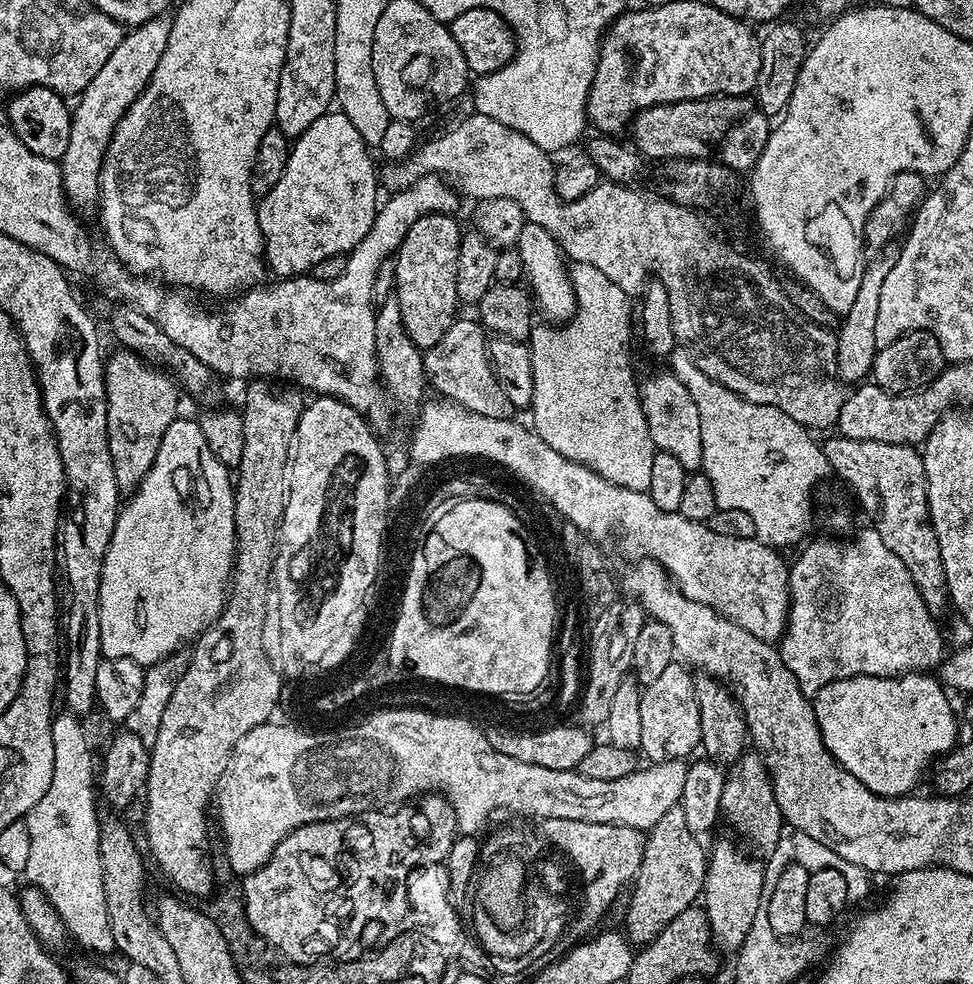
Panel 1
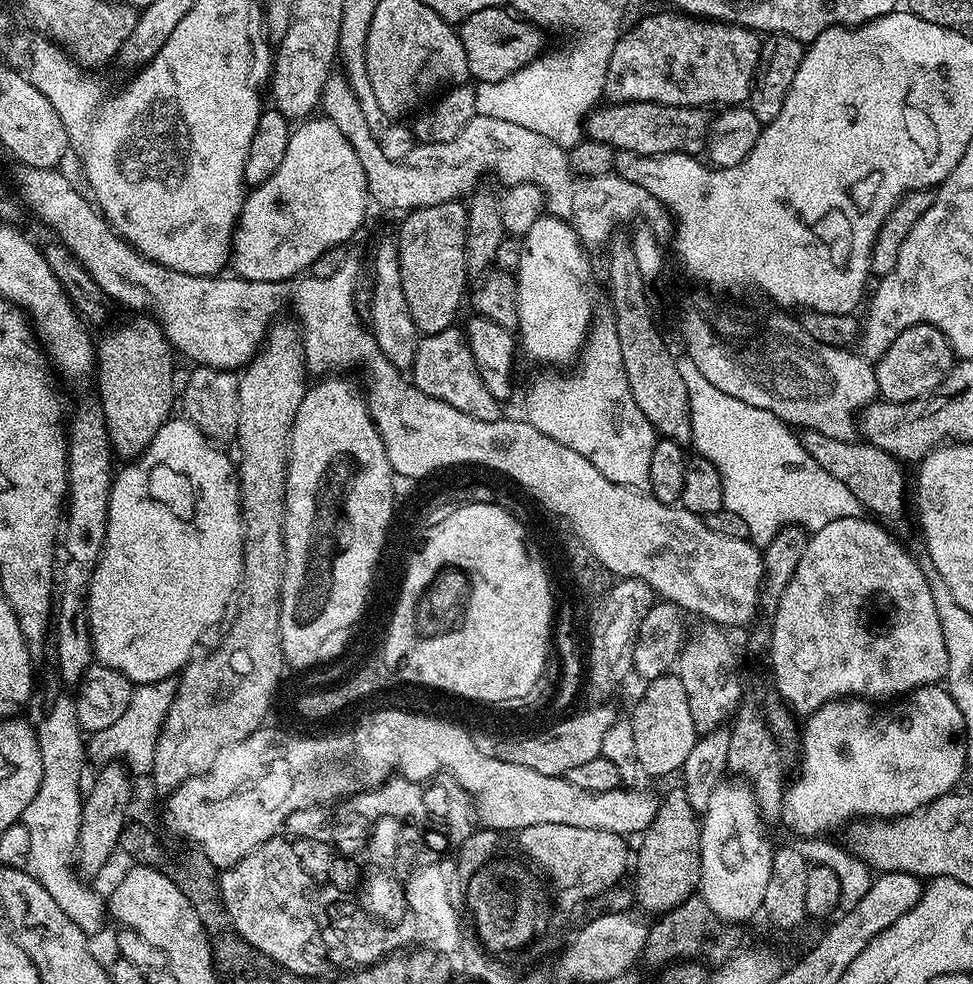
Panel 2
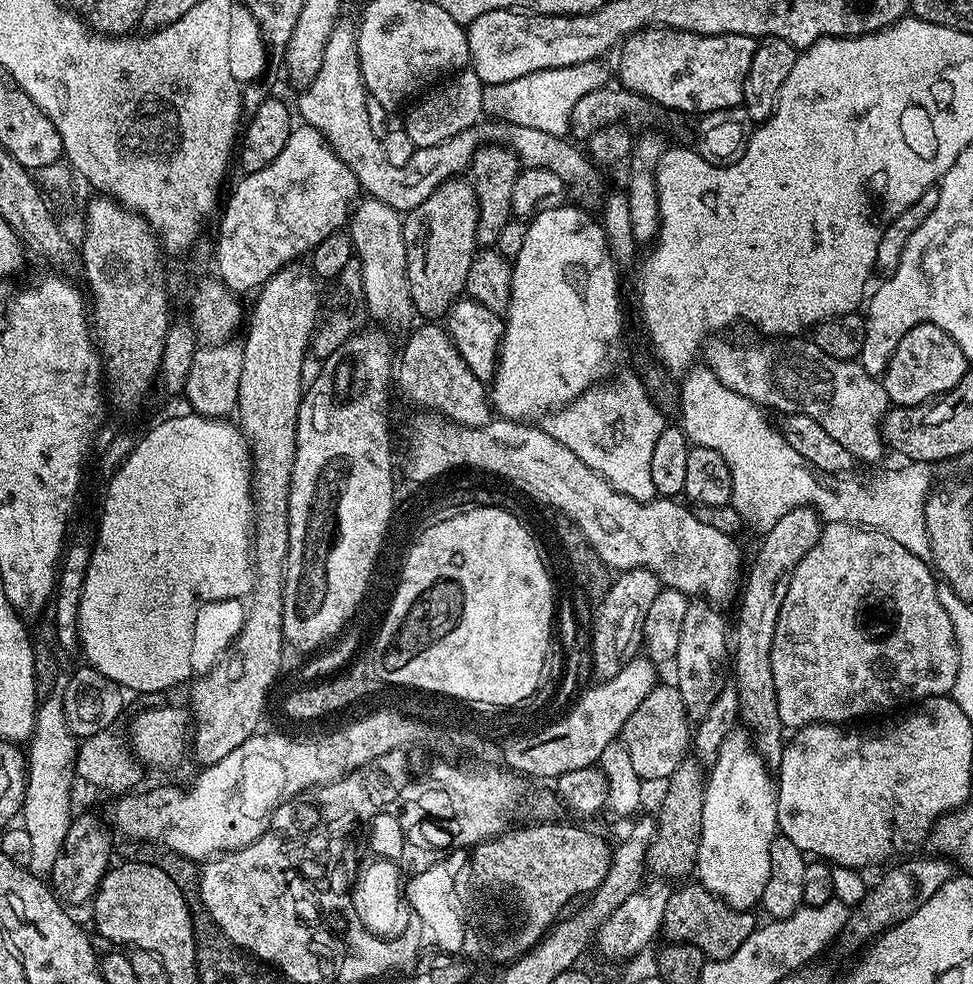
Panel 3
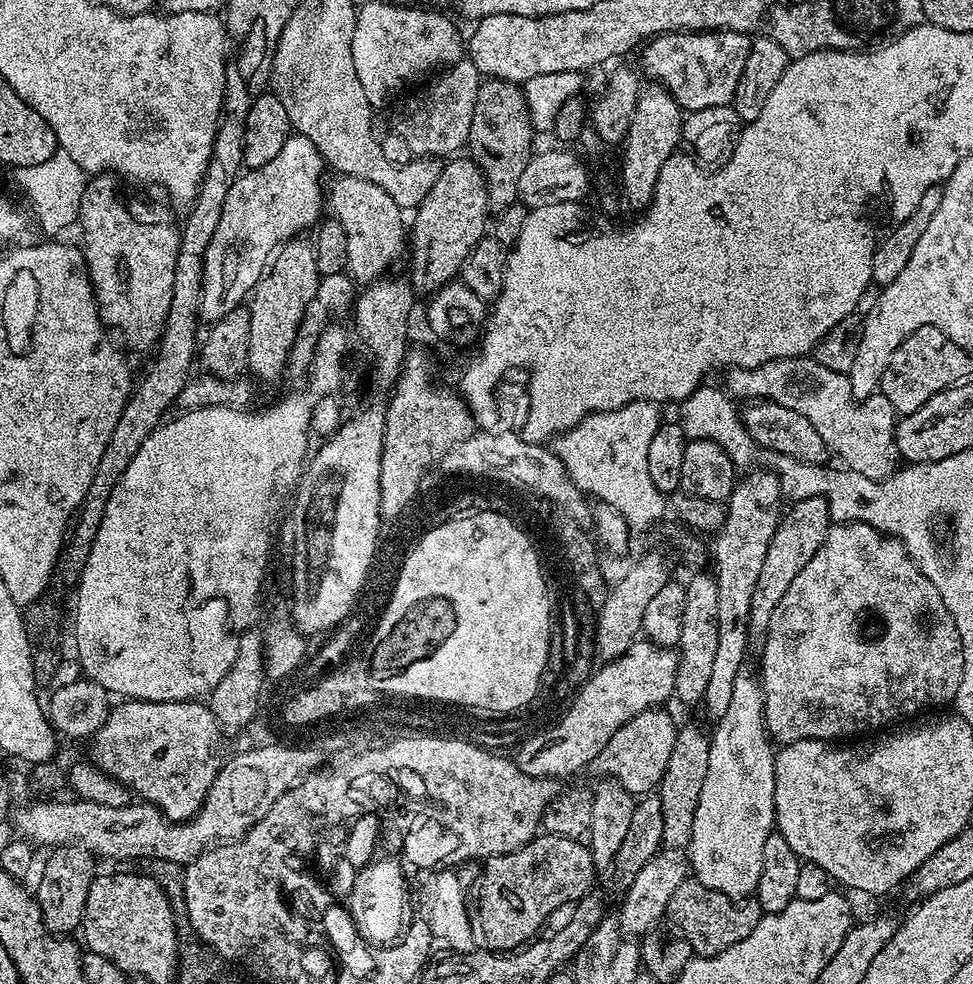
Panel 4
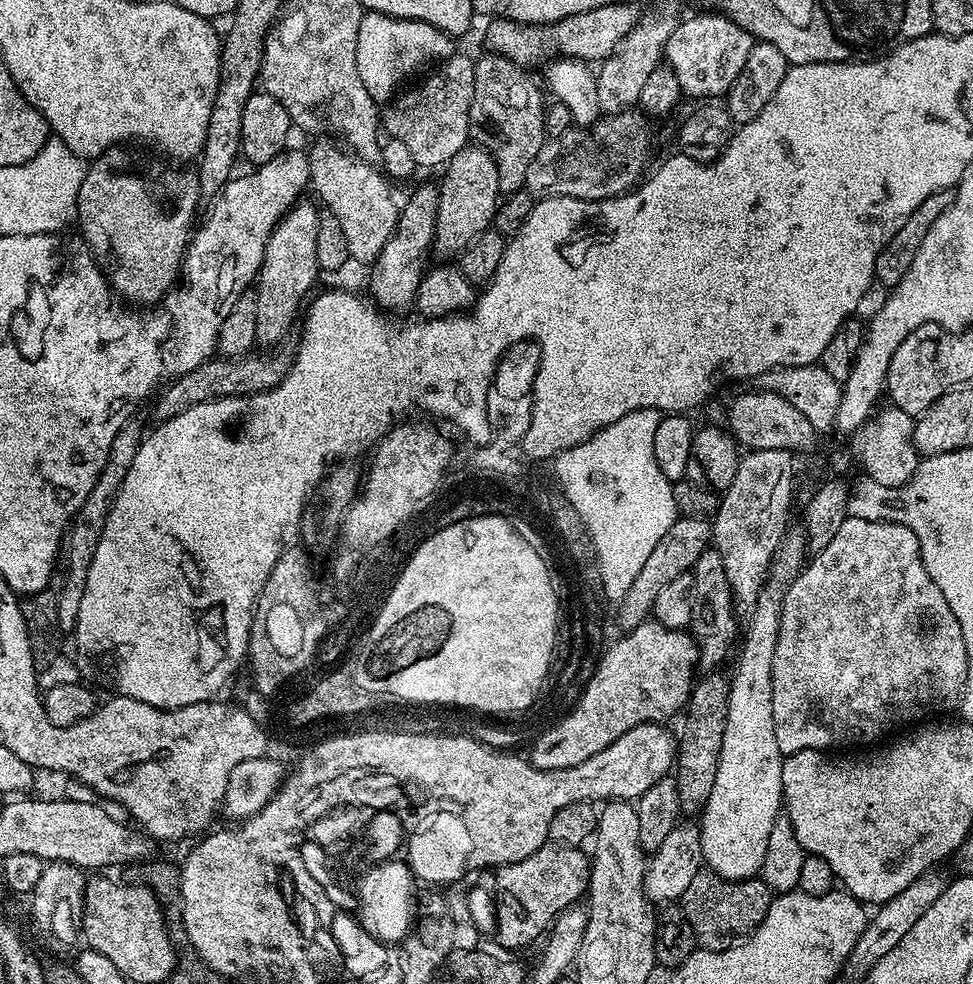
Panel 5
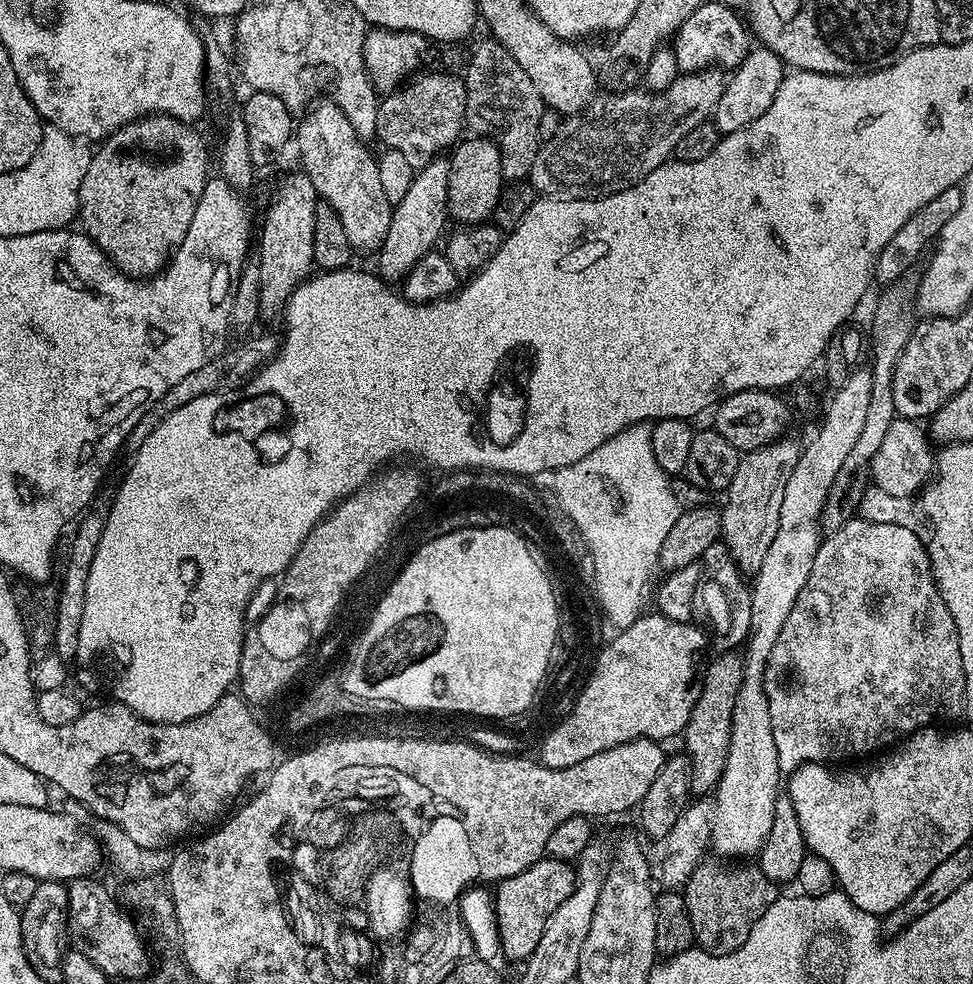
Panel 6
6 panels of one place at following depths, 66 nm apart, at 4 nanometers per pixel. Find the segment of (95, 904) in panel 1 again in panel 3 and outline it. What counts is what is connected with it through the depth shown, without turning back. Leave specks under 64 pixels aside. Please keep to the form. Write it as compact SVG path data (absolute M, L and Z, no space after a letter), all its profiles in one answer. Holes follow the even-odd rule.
M57 690L50 698L39 701L36 721L26 748L28 784L24 788L22 826L30 834L31 871L51 873L54 862L74 819L72 812L72 780L76 775L78 738L70 730L64 713L64 693ZM32 744L32 745L31 745ZM24 816L24 820L23 820Z

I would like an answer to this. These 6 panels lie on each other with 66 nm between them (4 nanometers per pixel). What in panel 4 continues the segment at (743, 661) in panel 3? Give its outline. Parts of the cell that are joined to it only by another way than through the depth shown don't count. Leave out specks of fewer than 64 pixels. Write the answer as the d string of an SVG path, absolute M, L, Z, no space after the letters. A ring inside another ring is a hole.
M824 496L802 498L793 503L793 508L783 513L780 524L774 530L774 538L770 538L770 550L766 550L766 559L762 562L762 574L758 574L758 586L754 586L754 602L750 602L750 618L748 619L748 638L753 645L763 645L768 637L770 618L774 614L774 606L786 594L790 582L798 578L798 570L818 554L822 542L826 542L828 529L834 521L830 514L828 499Z

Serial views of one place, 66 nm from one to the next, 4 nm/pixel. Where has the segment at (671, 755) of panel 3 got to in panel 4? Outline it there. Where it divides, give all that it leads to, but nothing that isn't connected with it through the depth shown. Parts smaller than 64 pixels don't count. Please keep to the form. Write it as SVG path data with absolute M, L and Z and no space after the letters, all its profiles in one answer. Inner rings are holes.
M663 707L647 708L642 714L630 718L610 742L594 758L590 766L591 771L608 772L611 779L621 784L626 791L633 794L648 794L659 785L666 774L666 766L670 762L670 754L674 754L676 745L677 721L672 721L672 716Z

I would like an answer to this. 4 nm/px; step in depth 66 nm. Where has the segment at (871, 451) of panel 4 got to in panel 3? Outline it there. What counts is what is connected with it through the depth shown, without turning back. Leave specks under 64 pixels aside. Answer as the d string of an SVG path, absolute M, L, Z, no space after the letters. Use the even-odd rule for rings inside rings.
M712 338L705 343L702 349L703 363L716 376L716 382L722 386L726 386L726 390L734 390L734 394L742 394L742 398L750 398L750 402L759 404L761 409L768 410L773 408L774 411L780 412L784 416L793 416L794 414L802 414L806 418L812 418L814 422L818 422L818 426L822 426L822 430L826 430L826 434L830 434L830 438L834 442L838 442L838 446L842 446L842 450L846 450L852 455L853 461L860 462L865 460L866 463L872 464L879 458L883 452L886 452L886 445L880 439L880 422L884 418L885 412L890 407L890 401L883 383L875 376L869 376L864 368L856 360L838 360L830 358L826 354L822 354L822 350L818 350L818 346L814 346L807 339L804 338L788 338L783 342L777 342L775 339L768 338L763 342L764 344L719 344L719 339Z

